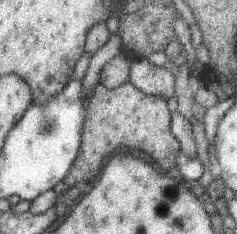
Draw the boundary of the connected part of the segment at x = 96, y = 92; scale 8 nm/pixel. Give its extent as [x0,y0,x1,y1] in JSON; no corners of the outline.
[53,82,180,195]

